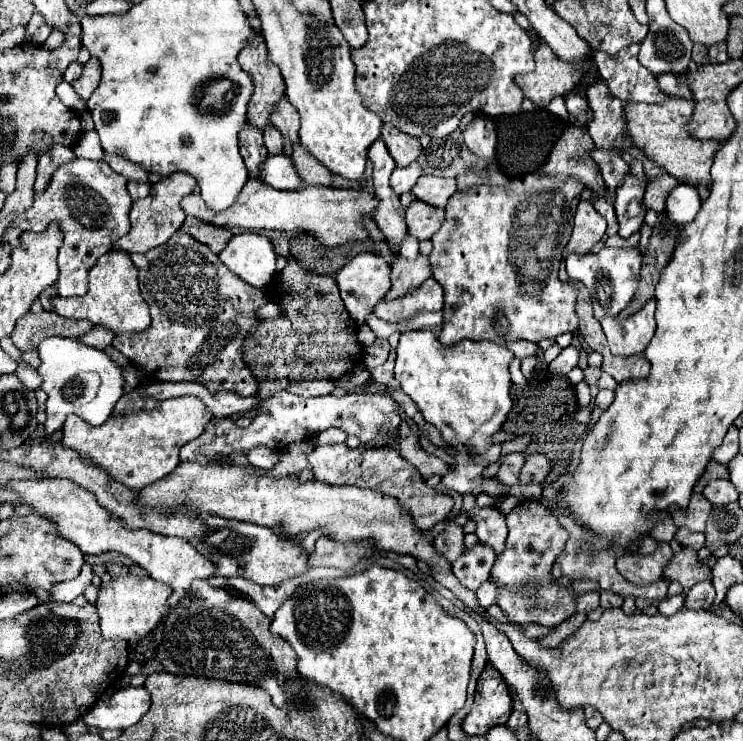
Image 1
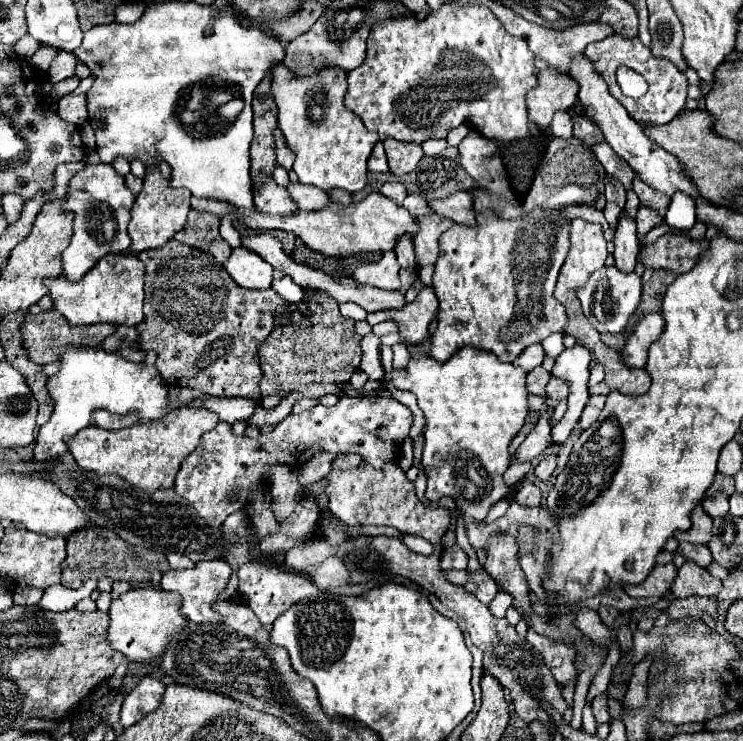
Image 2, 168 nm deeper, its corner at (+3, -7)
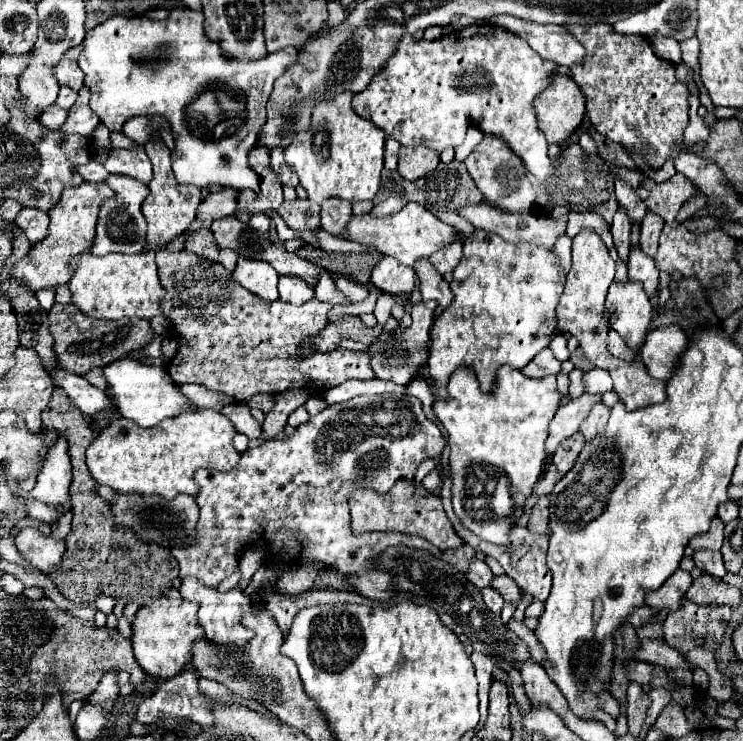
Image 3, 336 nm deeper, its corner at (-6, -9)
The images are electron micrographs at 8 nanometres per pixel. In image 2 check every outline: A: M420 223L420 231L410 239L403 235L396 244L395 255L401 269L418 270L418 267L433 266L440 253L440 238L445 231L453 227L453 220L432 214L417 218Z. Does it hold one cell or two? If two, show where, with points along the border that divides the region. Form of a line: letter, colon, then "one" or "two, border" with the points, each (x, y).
A: two, border (412, 239), (413, 253), (418, 266)

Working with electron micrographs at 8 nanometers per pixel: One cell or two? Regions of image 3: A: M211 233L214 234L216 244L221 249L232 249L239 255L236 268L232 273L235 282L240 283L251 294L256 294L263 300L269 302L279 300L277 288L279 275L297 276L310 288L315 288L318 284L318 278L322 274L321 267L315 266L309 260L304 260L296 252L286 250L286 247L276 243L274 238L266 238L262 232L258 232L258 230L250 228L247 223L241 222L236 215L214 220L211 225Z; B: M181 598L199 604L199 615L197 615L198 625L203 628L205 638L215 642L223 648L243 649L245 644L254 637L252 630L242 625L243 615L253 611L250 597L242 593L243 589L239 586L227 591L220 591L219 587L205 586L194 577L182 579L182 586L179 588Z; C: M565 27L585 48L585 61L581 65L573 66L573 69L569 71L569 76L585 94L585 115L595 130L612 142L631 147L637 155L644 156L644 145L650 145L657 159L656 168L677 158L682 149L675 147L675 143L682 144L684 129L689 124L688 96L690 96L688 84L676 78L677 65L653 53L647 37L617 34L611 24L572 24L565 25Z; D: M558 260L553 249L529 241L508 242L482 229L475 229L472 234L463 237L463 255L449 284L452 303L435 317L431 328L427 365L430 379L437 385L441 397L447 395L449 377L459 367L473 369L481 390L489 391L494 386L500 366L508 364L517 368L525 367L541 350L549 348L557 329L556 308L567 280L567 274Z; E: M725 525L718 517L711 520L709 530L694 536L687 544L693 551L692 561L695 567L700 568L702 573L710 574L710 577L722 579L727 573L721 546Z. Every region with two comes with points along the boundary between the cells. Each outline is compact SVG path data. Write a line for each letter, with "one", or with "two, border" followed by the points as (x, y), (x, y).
A: two, border (239, 257), (245, 256), (251, 257), (254, 260), (267, 261), (279, 274)
B: one
C: one
D: one
E: two, border (693, 551), (696, 548), (720, 551)

